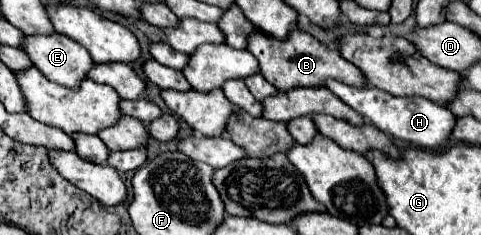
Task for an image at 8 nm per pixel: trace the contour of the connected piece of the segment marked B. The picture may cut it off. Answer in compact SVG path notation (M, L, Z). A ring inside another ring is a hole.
M295 29L285 41L273 39L257 31L257 35L249 39L247 49L257 57L261 75L283 93L295 87L323 87L325 79L341 79L341 83L349 83L351 87L365 87L365 77L353 63L341 57L337 49L329 49L327 45L319 43L315 37L305 35L299 29Z

